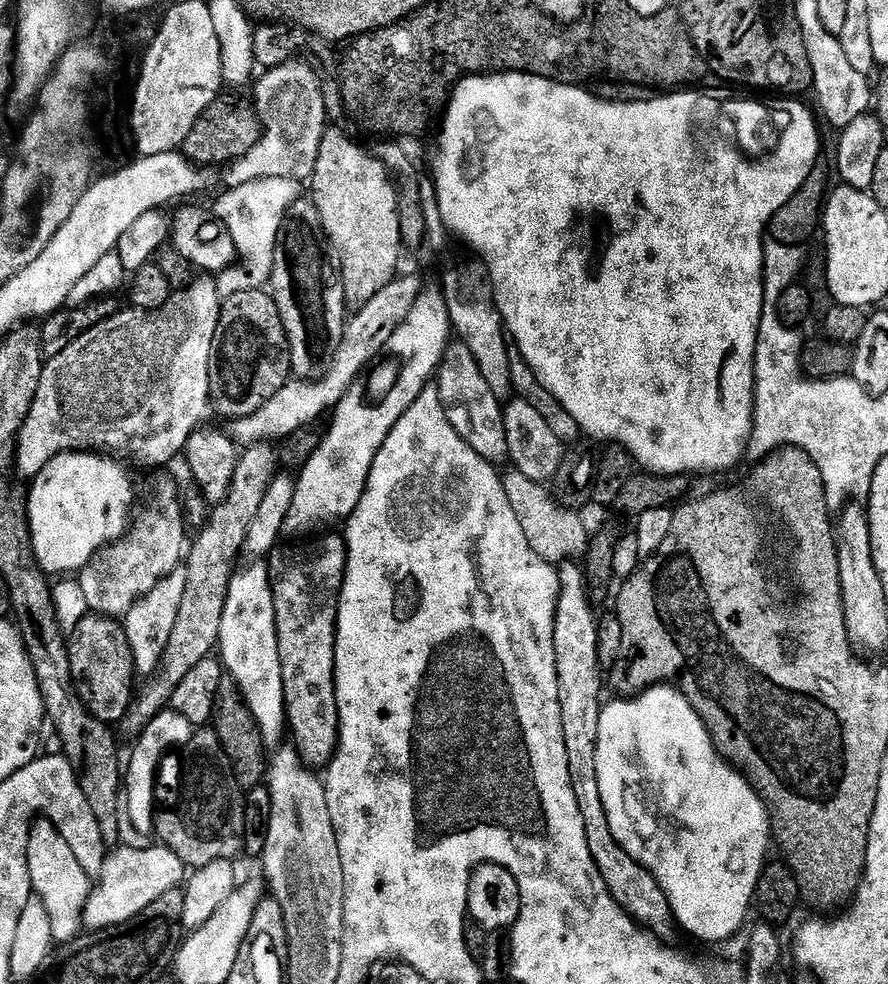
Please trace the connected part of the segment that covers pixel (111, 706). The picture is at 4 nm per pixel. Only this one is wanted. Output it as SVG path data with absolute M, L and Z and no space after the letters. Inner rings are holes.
M90 618L70 644L72 657L72 684L88 713L109 726L116 723L132 708L132 683L138 667L130 642L123 627L115 619Z

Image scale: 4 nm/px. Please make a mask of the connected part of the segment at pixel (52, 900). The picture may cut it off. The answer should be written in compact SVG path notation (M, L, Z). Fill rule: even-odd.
M39 817L33 824L28 846L28 868L30 870L33 893L41 898L42 910L51 922L53 937L60 937L66 928L66 922L74 918L74 909L85 906L88 896L94 888L86 876L68 843L59 834L56 827L45 817Z

